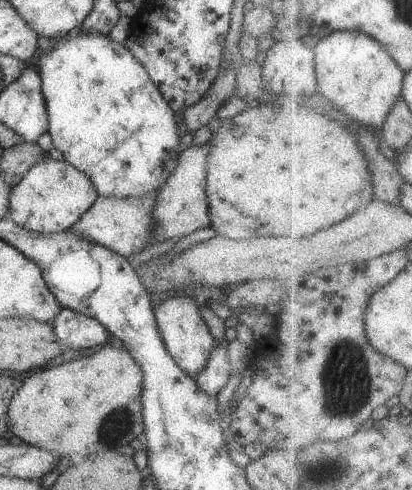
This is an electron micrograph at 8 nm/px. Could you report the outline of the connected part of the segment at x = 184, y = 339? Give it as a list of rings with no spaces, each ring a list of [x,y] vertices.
[[[176,295],[160,301],[153,308],[153,312],[160,337],[168,349],[168,353],[172,355],[172,359],[184,373],[196,377],[196,373],[206,367],[216,340],[204,323],[201,308],[196,304],[195,298],[192,295]]]

